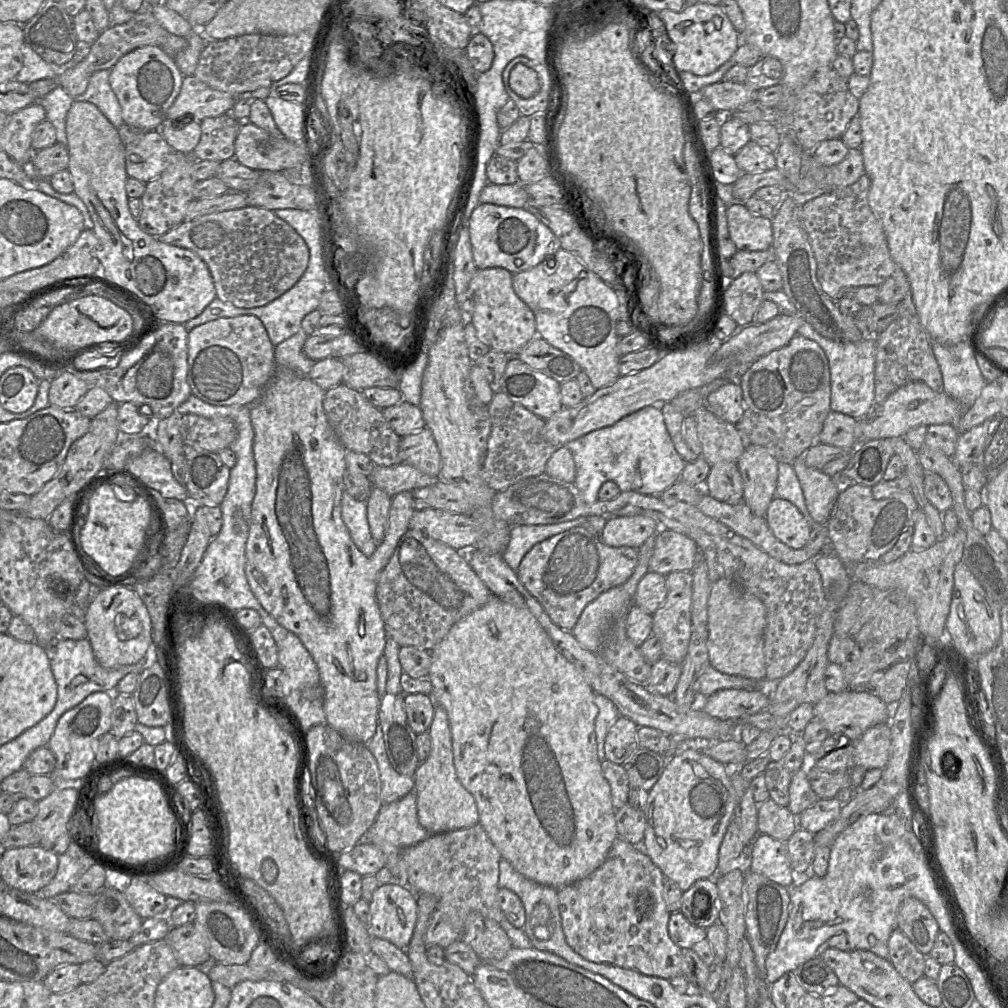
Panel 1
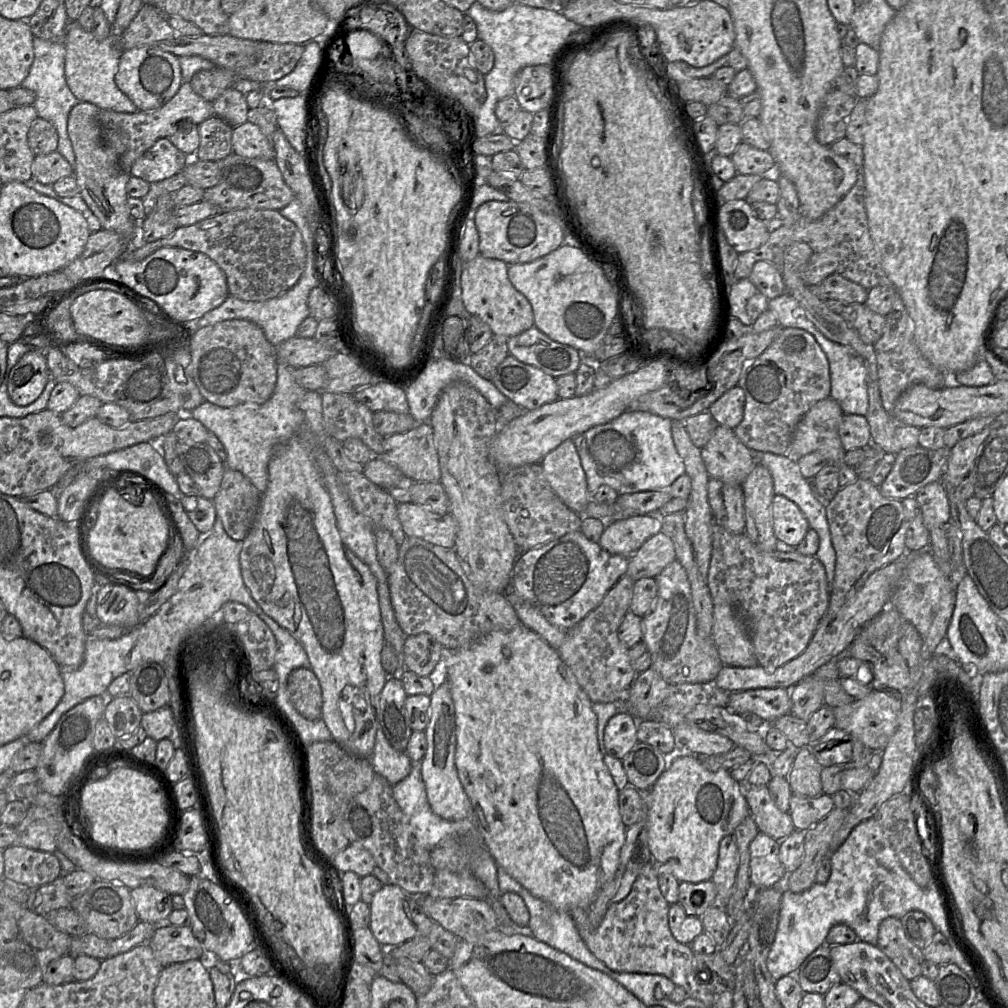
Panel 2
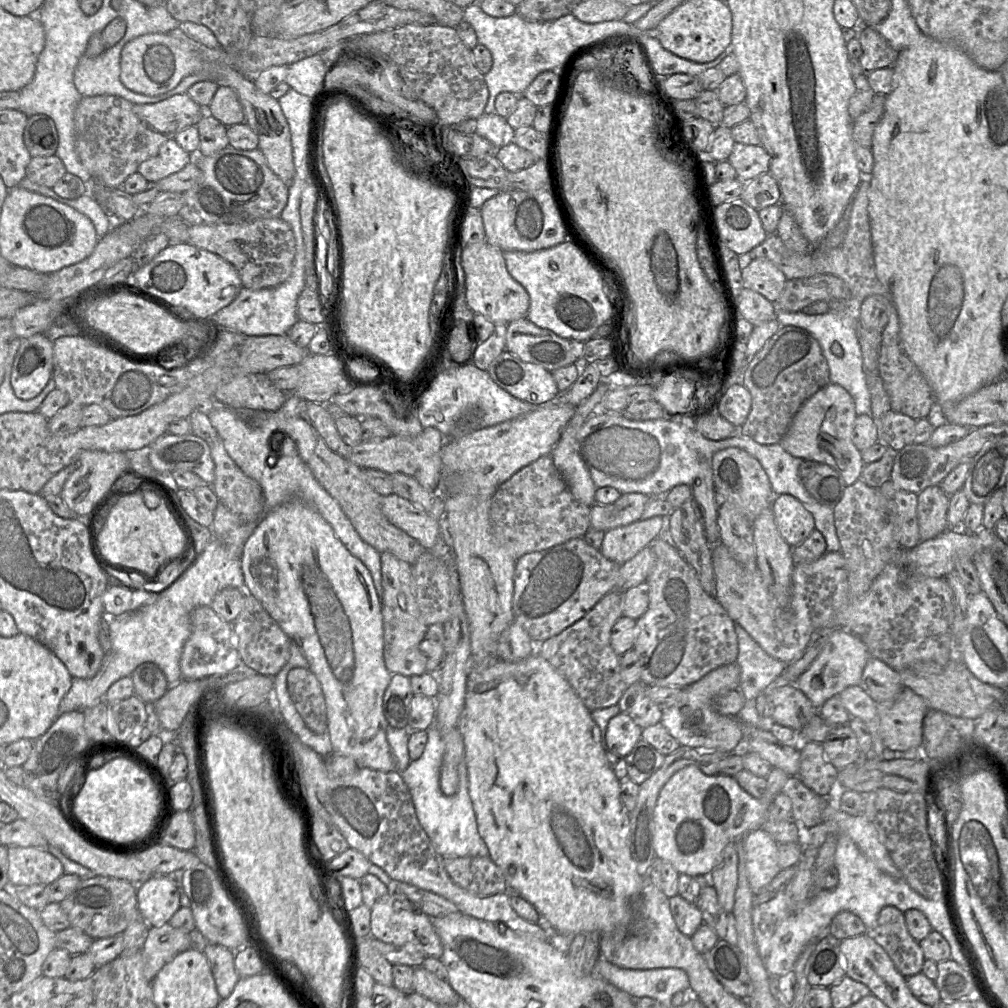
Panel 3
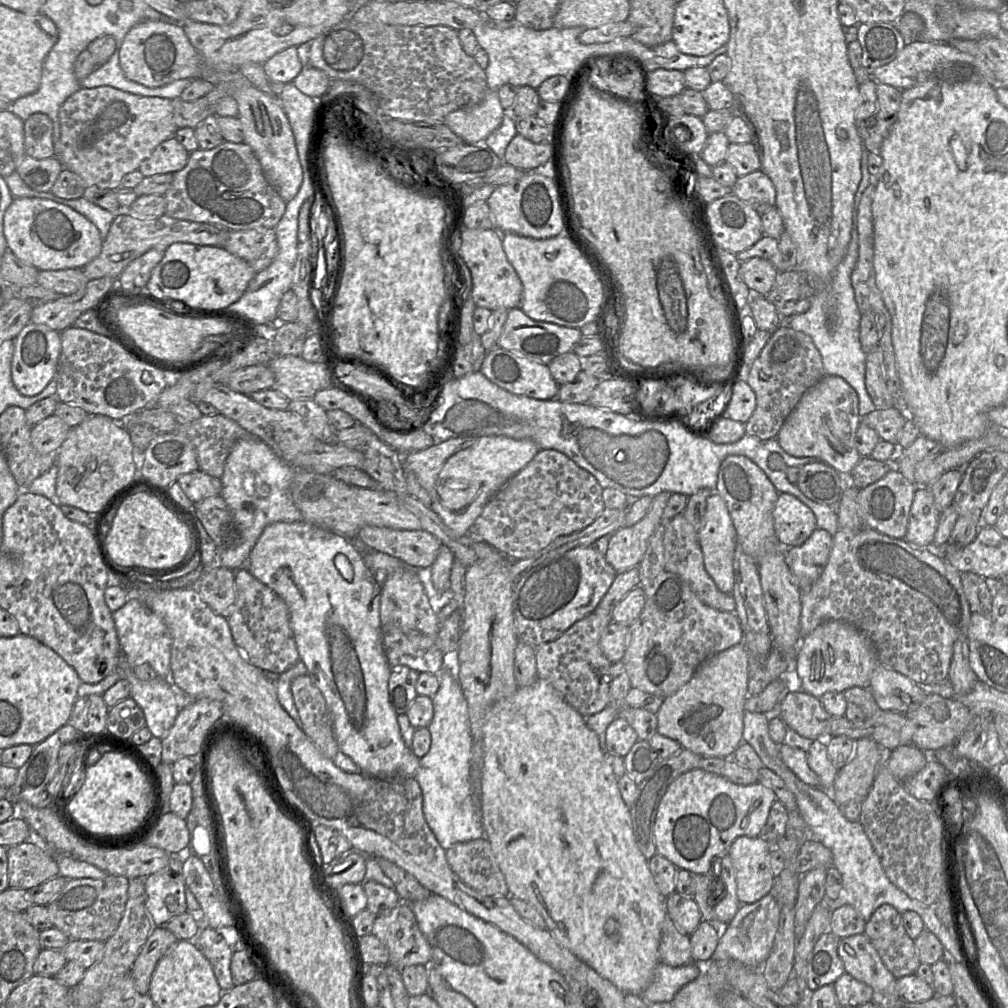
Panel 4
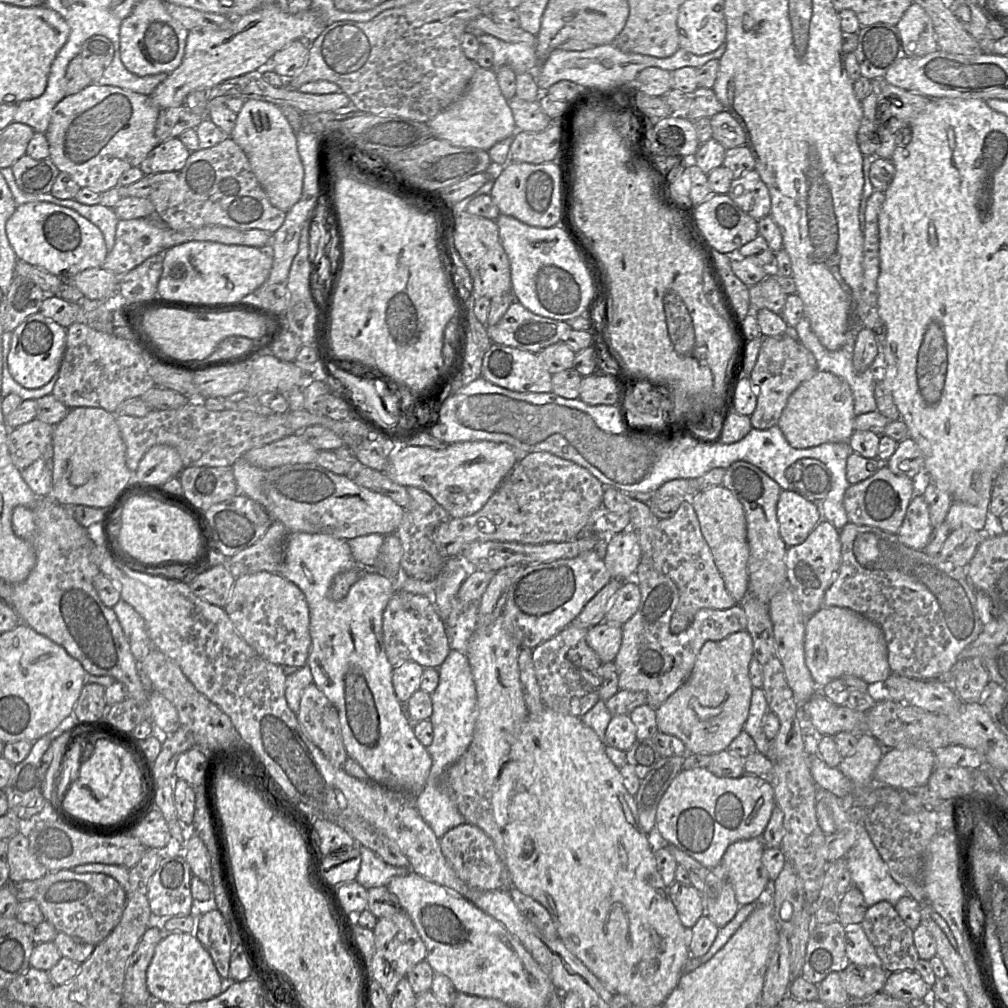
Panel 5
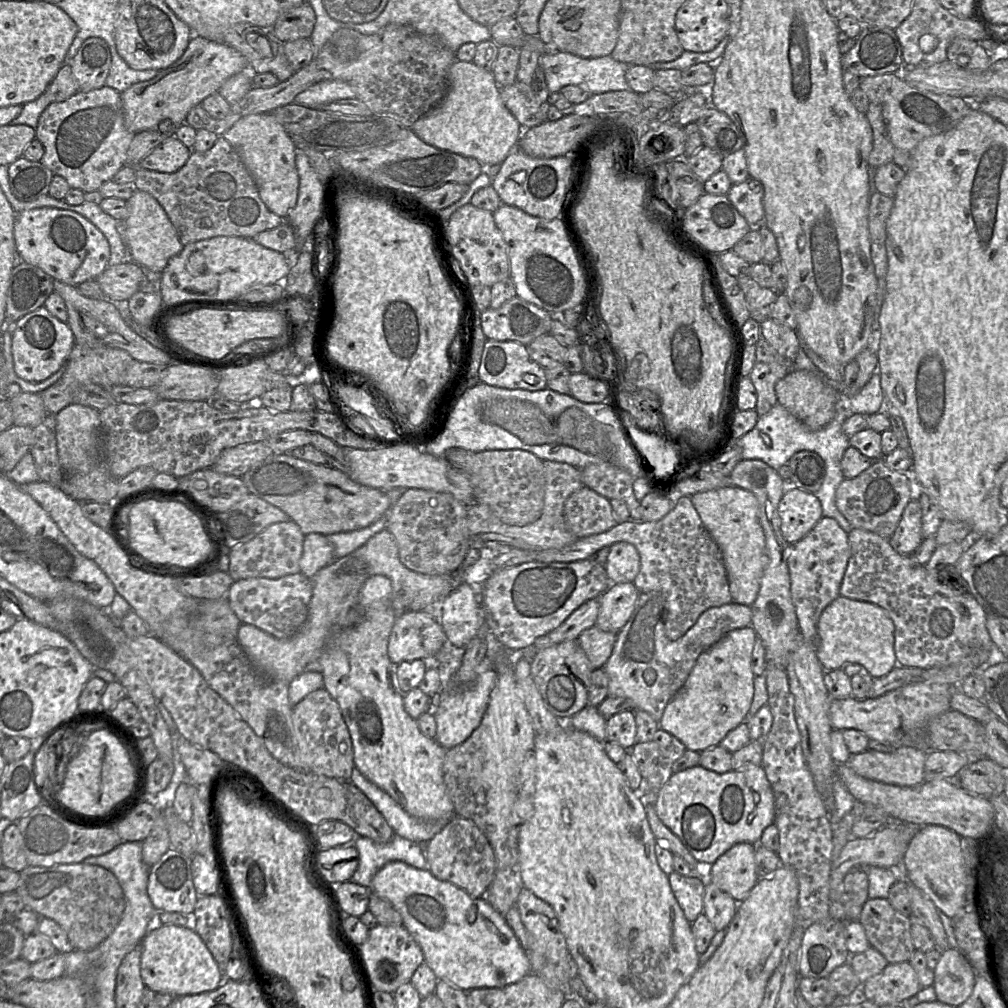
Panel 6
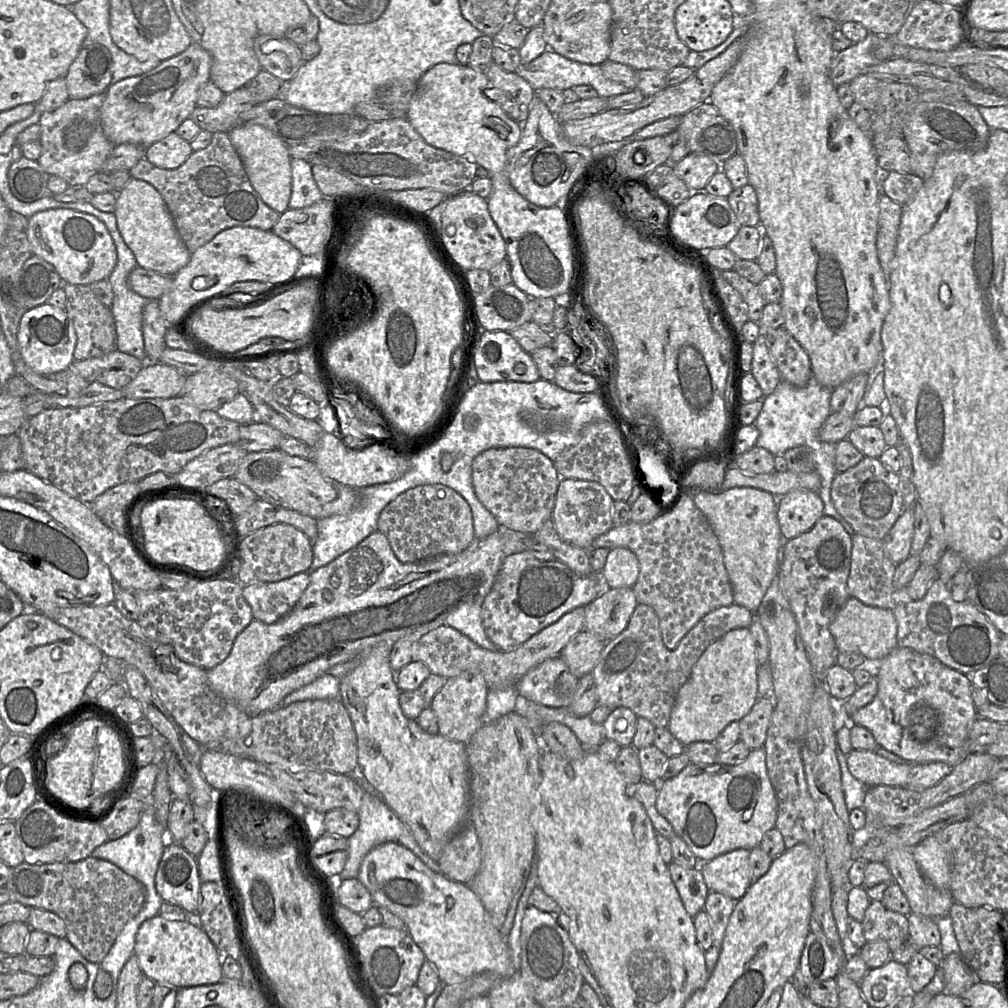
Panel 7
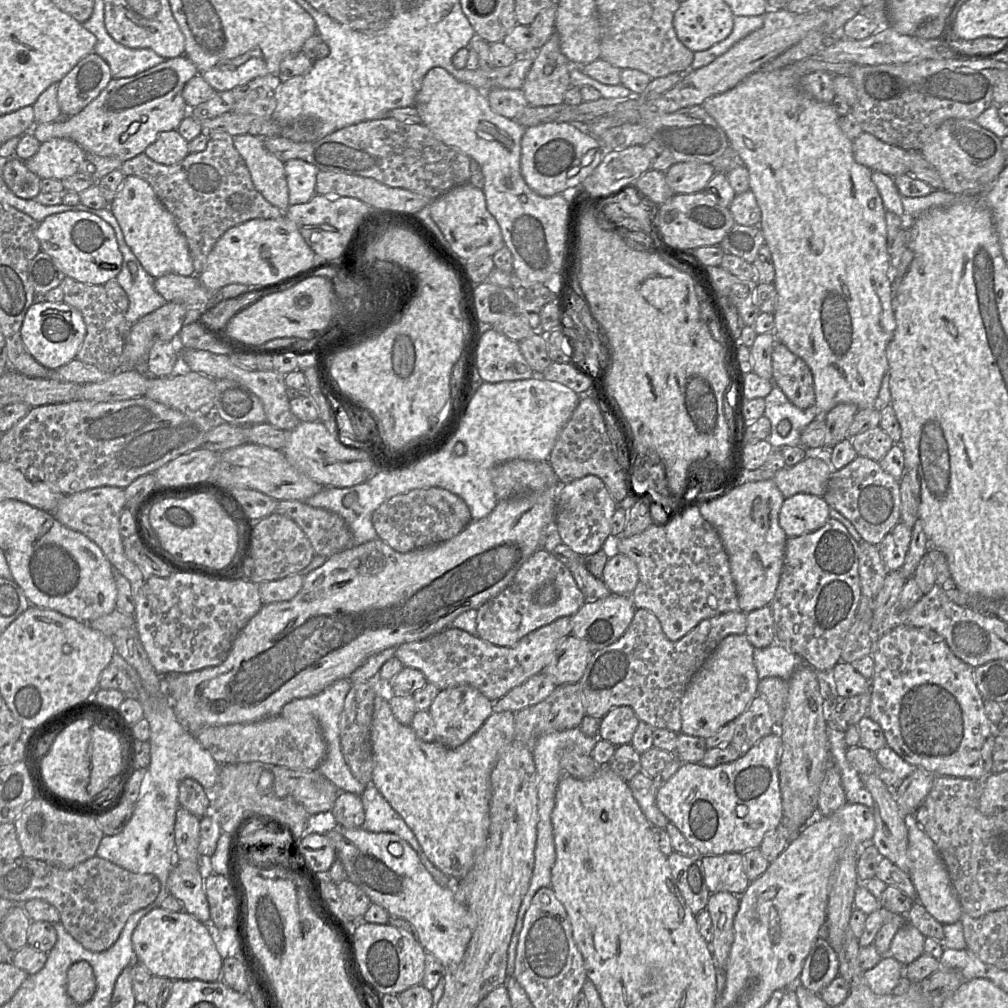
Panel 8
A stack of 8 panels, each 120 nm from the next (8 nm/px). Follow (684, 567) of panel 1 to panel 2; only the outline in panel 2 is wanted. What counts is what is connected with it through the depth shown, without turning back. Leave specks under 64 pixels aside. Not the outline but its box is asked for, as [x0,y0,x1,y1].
[626,531,676,581]

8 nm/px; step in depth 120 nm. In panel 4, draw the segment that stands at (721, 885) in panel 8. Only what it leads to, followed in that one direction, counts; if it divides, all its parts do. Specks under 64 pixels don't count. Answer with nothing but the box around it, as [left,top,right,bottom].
[726,836,774,904]

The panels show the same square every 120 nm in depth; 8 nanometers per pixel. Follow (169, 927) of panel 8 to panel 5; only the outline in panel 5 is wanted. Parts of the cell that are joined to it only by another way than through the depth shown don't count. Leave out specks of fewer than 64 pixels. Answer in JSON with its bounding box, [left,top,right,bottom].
[146,933,239,1006]

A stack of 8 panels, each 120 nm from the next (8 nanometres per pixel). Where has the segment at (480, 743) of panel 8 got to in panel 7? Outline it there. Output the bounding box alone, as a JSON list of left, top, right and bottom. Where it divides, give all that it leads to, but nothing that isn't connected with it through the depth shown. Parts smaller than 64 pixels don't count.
[339,641,469,862]

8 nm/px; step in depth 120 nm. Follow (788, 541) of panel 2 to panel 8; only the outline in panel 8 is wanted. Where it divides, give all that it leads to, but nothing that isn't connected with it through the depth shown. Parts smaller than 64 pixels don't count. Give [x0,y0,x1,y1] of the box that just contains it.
[779,493,829,538]

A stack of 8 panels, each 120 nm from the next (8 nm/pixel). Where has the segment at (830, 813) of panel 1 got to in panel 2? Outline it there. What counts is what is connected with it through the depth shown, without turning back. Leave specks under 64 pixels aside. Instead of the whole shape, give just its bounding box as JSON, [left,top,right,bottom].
[789,793,835,831]

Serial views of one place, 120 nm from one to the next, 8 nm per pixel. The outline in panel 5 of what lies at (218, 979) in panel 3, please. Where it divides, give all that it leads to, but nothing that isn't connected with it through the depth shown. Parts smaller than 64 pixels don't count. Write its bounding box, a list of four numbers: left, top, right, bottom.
[193,899,232,979]

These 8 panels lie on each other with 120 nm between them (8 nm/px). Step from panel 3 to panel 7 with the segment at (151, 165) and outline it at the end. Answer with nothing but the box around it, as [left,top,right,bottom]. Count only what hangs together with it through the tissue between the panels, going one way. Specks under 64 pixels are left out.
[144,132,193,169]

